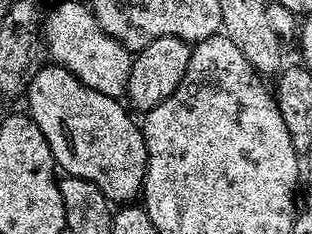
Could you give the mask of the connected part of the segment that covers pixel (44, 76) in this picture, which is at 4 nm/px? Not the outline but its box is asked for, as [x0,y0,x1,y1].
[24,66,146,202]

